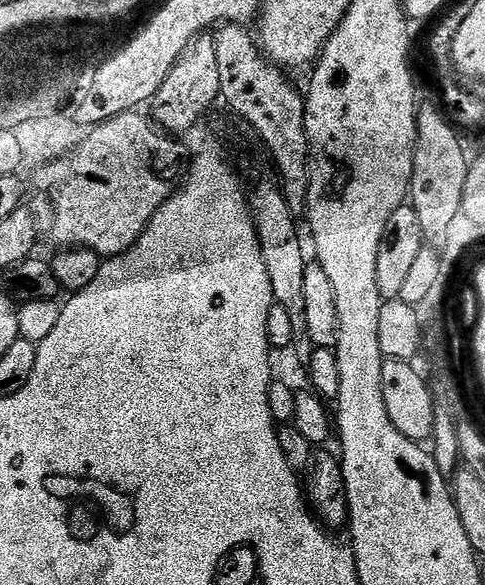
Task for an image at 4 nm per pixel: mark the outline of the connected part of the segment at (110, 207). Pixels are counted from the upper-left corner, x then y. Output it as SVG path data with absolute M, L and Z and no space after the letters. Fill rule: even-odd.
M141 111L124 113L102 125L92 126L74 149L62 153L40 170L41 185L49 192L49 201L53 204L53 241L57 247L90 249L102 259L117 257L135 244L155 211L177 192L187 173L185 149L176 136L166 133L143 114Z

